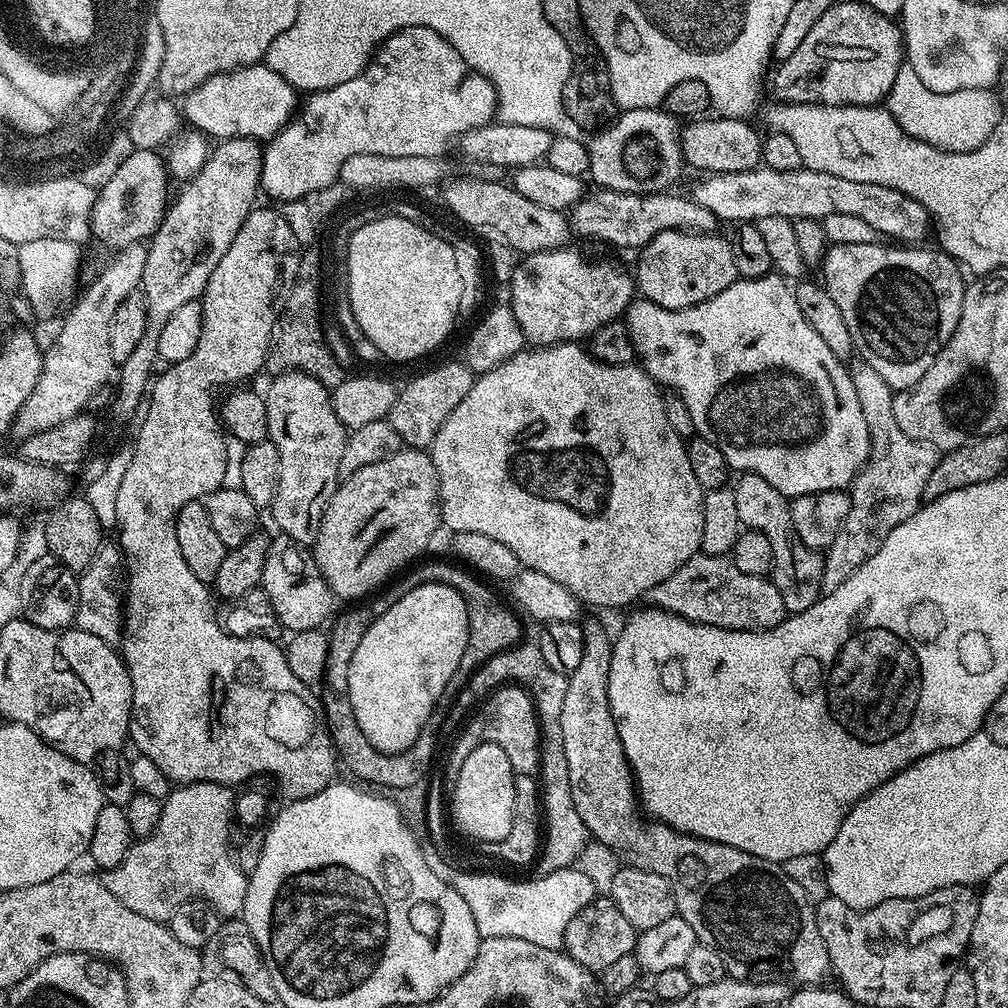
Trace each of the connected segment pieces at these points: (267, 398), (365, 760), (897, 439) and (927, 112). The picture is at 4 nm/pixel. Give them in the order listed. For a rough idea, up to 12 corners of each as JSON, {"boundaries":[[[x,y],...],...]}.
{"boundaries":[[[284,370],[264,396],[272,520],[316,543],[348,432],[329,389]],[[328,694],[324,723],[339,763],[380,790],[414,786],[431,770],[434,714],[402,753],[368,741],[347,695]],[[851,365],[872,452],[823,553],[838,590],[925,503],[938,449],[894,422],[894,389]],[[900,65],[886,101],[911,137],[968,153],[1002,109],[991,89],[938,94]]]}

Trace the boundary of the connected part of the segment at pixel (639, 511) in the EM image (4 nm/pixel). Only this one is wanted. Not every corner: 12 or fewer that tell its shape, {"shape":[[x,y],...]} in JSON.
{"shape":[[580,342],[481,372],[449,533],[620,608],[700,552],[661,385]]}

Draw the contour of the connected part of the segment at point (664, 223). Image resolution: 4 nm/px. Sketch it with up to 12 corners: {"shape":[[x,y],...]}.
{"shape":[[589,191],[580,236],[639,250],[659,232],[716,232],[689,195]]}

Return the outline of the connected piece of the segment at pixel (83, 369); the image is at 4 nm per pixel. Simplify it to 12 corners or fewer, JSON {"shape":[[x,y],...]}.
{"shape":[[148,244],[119,249],[79,293],[12,423],[27,438],[81,415],[114,365],[114,310]]}

